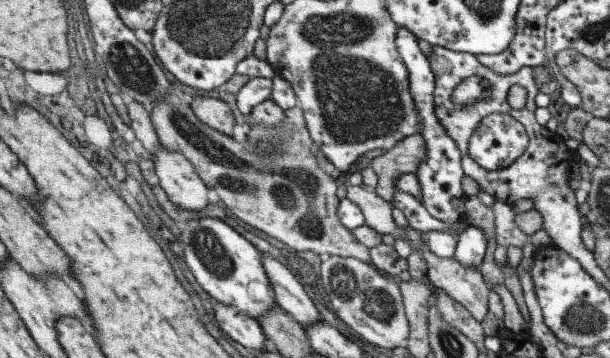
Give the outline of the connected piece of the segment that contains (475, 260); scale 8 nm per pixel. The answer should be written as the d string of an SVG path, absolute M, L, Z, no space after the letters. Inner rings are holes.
M470 225L459 235L454 257L468 269L472 266L480 267L484 255L486 255L488 236L484 235L484 231L481 229Z

